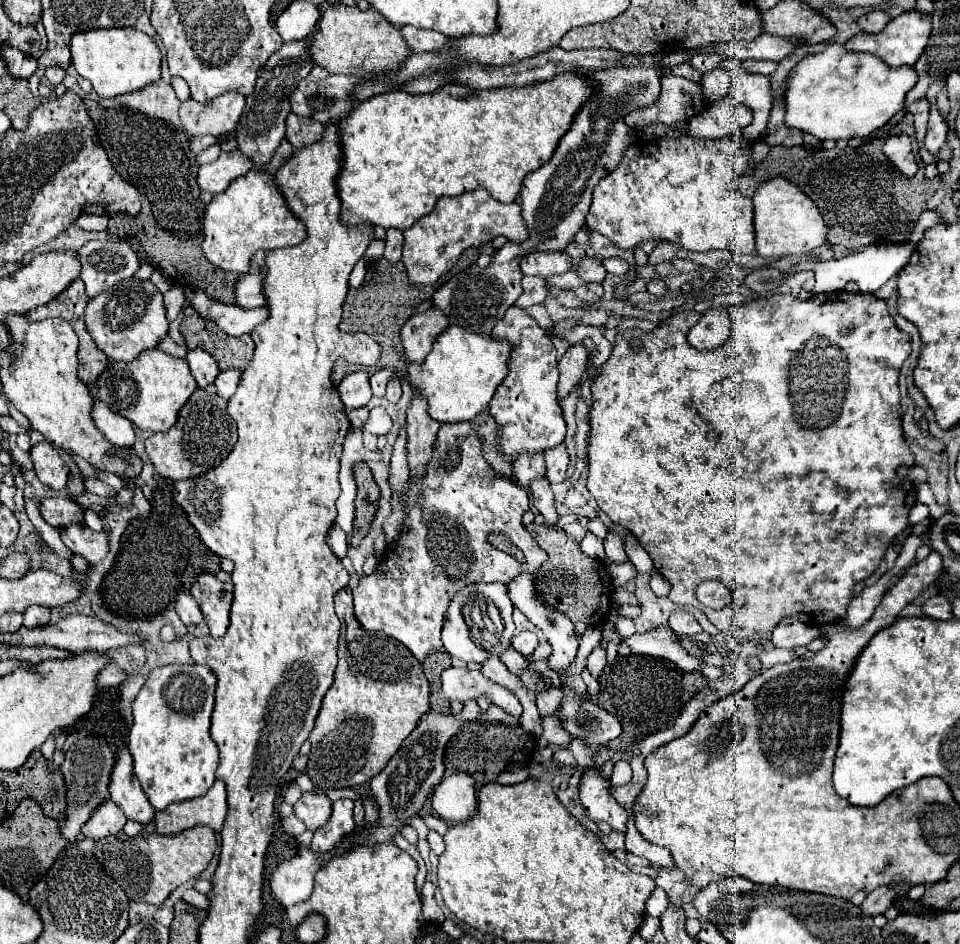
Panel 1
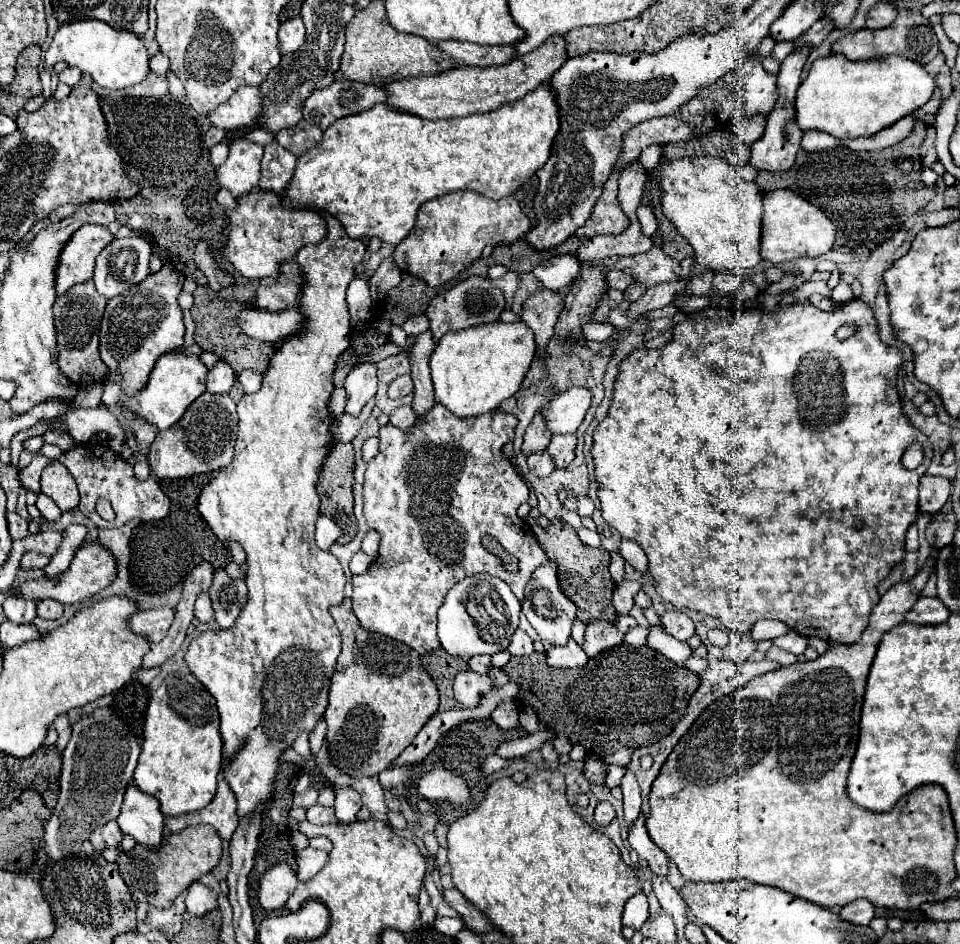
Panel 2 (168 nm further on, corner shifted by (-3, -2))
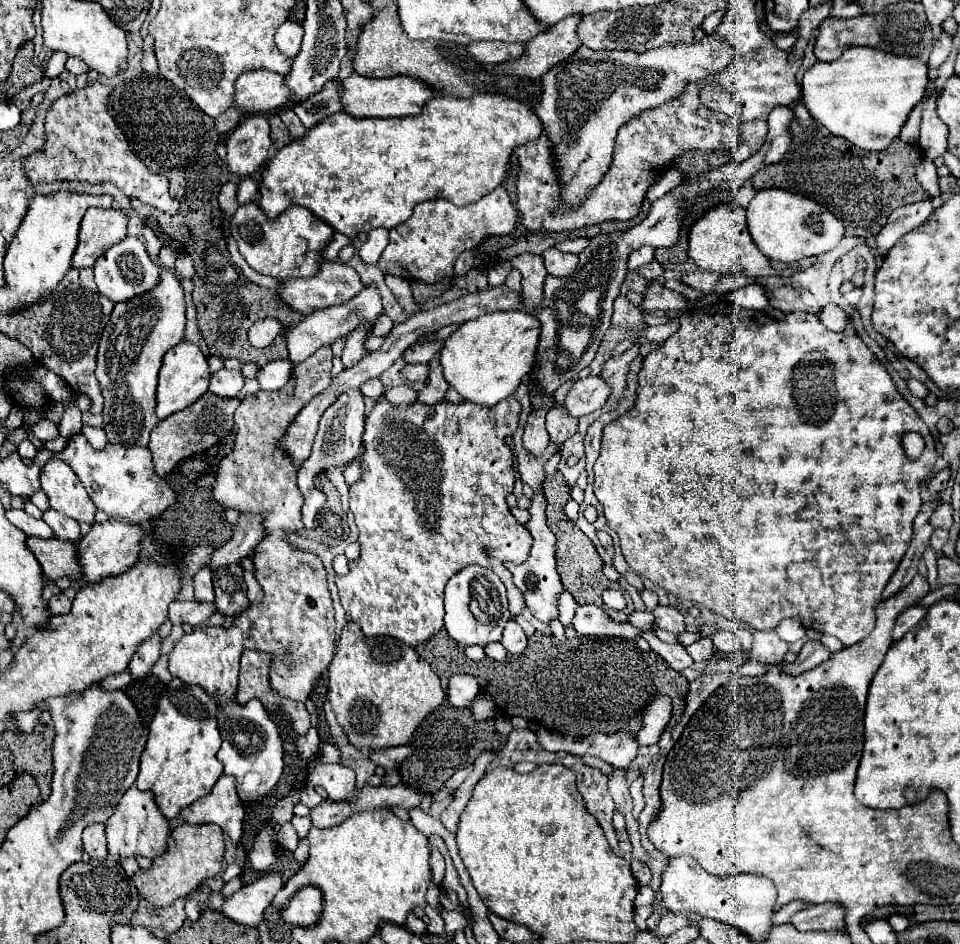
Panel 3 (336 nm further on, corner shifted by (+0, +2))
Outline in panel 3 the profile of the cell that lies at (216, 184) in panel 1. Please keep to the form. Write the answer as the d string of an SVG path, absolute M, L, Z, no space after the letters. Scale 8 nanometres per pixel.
M247 116L227 140L227 166L241 178L251 176L267 160L269 146L271 138L267 118Z

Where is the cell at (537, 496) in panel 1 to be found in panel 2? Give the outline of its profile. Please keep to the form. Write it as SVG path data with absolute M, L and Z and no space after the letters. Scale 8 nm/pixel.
M542 450L542 452L532 452L530 456L528 456L528 466L534 470L534 474L536 476L548 476L552 470L554 470L554 462L552 462L552 458L548 456L548 452L546 450Z

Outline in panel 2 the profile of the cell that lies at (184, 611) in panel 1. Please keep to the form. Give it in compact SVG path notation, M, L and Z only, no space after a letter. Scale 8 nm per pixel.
M202 592L194 604L194 616L200 620L200 622L212 622L214 620L214 610L212 610L212 602L210 602L210 596L208 592Z

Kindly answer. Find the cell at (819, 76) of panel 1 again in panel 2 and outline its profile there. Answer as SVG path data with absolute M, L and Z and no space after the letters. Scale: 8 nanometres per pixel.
M842 54L818 58L798 88L796 114L802 130L822 130L836 138L874 136L924 106L936 88L922 64L902 56L850 62Z

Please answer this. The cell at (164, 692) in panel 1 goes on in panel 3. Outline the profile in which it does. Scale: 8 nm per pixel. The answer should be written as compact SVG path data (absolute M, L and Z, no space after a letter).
M171 678L157 702L157 712L149 726L149 738L141 754L141 770L135 780L139 790L151 790L163 816L175 818L181 808L207 796L223 774L217 760L221 734L217 726L217 704L199 686Z

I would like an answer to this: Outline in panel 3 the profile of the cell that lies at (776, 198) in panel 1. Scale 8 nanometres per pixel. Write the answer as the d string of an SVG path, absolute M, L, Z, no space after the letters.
M779 188L759 190L755 194L747 206L747 224L757 248L769 260L779 260L785 264L795 264L801 258L829 252L839 244L845 232L843 224L815 200Z

